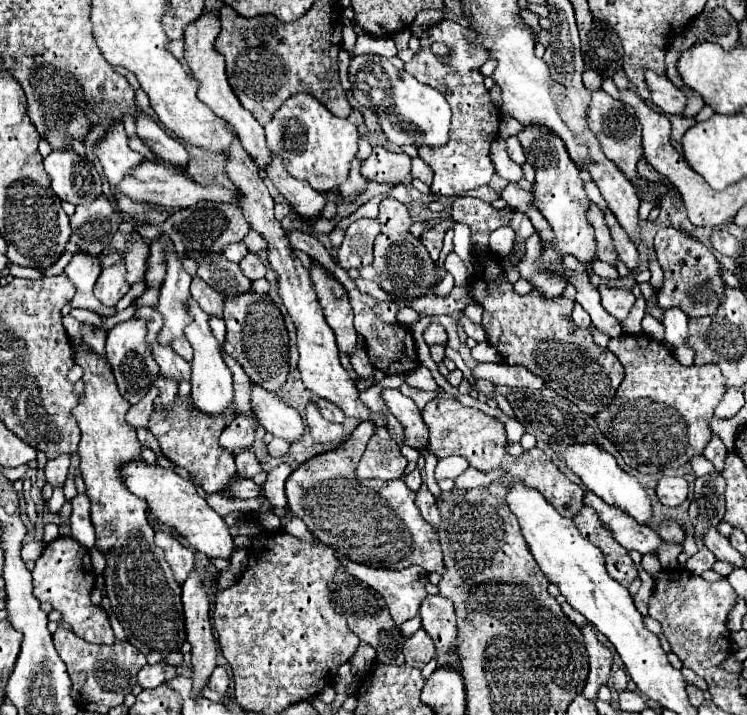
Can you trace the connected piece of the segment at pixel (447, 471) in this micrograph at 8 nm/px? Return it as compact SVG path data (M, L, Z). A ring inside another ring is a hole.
M459 455L439 459L437 469L435 469L435 481L441 481L441 479L457 479L465 469L467 469L467 461L463 457L459 457Z

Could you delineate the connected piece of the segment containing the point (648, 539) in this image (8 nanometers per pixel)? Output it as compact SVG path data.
M585 491L583 495L583 503L593 507L601 519L601 523L613 531L613 537L625 547L625 549L635 549L639 551L641 555L647 555L647 553L659 553L661 545L663 545L663 539L659 533L655 533L653 529L645 527L645 525L639 525L637 521L633 521L627 513L623 513L621 509L617 507L611 507L607 505L605 501L601 501L601 497L597 497L595 493L591 491Z

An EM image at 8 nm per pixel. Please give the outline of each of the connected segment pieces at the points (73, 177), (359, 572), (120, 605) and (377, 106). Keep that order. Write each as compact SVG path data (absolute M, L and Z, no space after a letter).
M73 149L51 151L43 163L47 175L51 177L51 189L61 201L79 205L83 199L86 205L103 193L95 165L85 157L79 157Z
M339 557L339 563L345 563L345 565L347 565L347 571L349 571L353 577L365 581L369 587L377 589L377 591L383 595L383 599L385 599L385 603L387 603L387 607L389 607L389 613L391 613L393 621L397 621L397 625L401 625L403 621L415 617L415 615L419 613L419 607L421 607L421 603L423 603L425 597L427 597L425 585L427 585L427 581L429 581L429 575L427 575L425 569L421 569L419 565L413 565L413 567L401 569L401 571L391 571L391 569L375 569L375 567L369 567L369 565L361 565L361 563L343 559L343 557Z
M73 345L73 359L83 367L85 391L81 395L81 403L71 413L81 429L81 443L77 451L81 457L87 497L91 499L91 521L97 533L95 547L107 561L103 571L105 592L111 603L115 603L113 612L127 640L147 657L147 663L159 663L169 653L179 651L187 635L183 623L181 585L165 561L165 553L161 553L161 547L153 541L153 527L147 521L145 501L129 493L121 479L125 463L143 459L143 445L139 443L135 429L125 421L125 413L131 405L121 397L107 361L91 353L87 345L83 345L81 353L77 353Z
M357 55L349 65L349 81L357 103L371 109L379 117L379 125L391 143L399 147L447 145L451 109L445 97L437 89L419 83L407 71L397 69L381 55Z

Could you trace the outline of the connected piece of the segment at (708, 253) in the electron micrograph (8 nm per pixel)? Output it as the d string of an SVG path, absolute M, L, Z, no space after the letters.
M665 227L655 235L655 251L659 265L665 273L665 283L657 293L661 309L679 307L689 319L713 315L725 297L725 281L721 275L721 263L713 251L699 239L691 237L685 229Z

